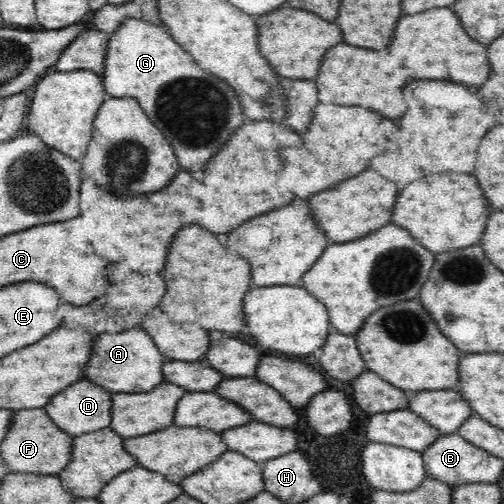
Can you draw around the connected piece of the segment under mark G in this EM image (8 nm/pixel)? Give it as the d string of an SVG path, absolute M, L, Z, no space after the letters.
M124 19L110 34L104 76L104 91L111 97L135 99L154 122L154 126L170 140L182 168L186 171L202 171L206 162L218 152L218 148L233 136L245 121L243 109L236 92L218 76L203 70L189 52L180 48L162 25L150 24L140 19Z

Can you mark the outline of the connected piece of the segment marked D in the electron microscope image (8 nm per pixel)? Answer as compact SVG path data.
M80 379L64 390L57 392L43 407L49 419L58 428L75 437L110 426L113 411L112 395L113 393L109 390L89 380Z

